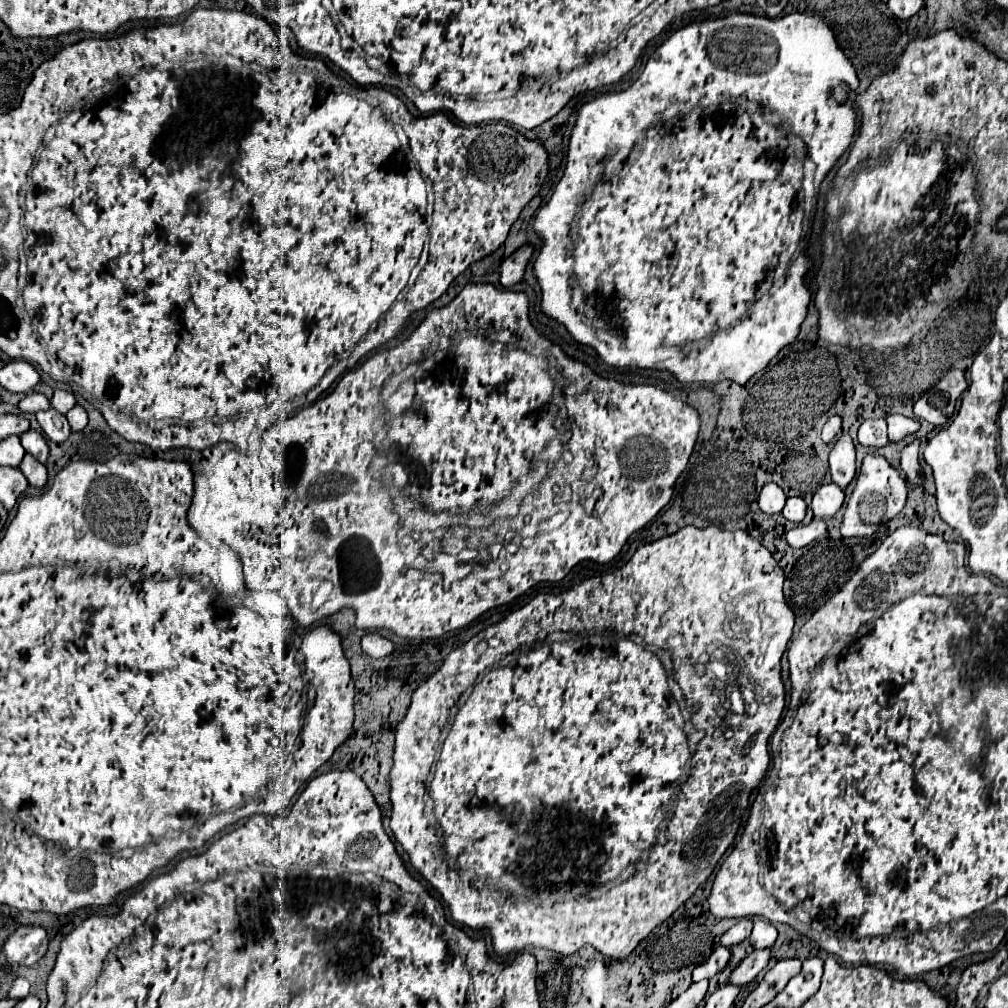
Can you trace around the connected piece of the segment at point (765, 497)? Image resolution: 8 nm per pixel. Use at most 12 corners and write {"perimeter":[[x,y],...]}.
{"perimeter":[[767,483],[757,503],[763,513],[781,513],[785,493],[779,485]]}

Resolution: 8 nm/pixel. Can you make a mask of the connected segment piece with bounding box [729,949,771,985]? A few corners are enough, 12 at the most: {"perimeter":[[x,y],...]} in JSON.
{"perimeter":[[769,949],[753,951],[731,973],[731,985],[751,983],[769,963]]}

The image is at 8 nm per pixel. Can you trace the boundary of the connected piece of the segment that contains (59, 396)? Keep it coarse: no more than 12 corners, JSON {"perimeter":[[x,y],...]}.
{"perimeter":[[57,389],[51,407],[67,413],[75,407],[75,397],[69,391]]}

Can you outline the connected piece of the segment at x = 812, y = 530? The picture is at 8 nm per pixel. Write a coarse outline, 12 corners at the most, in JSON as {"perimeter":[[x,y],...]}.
{"perimeter":[[825,521],[789,529],[785,539],[799,549],[827,531]]}

